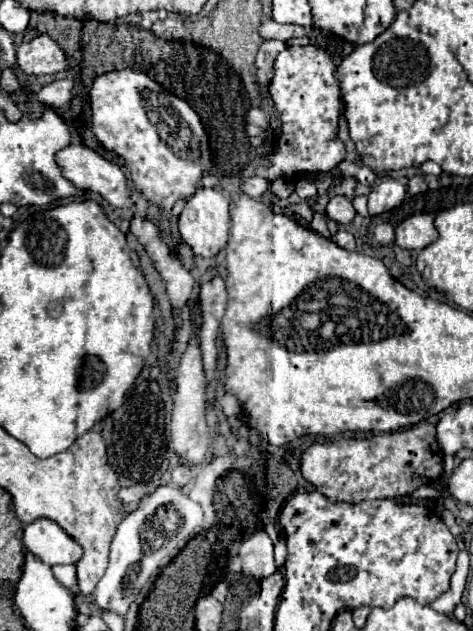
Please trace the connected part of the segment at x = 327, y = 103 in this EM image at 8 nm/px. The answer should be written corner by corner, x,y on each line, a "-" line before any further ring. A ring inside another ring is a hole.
290,46
278,54
274,62
274,76
268,84
276,112
282,120
278,146
272,154
262,156
254,176
268,182
278,178
294,178
304,172
328,172
344,158
344,144
338,140
338,112
340,88
334,78
334,64
326,50
316,46

